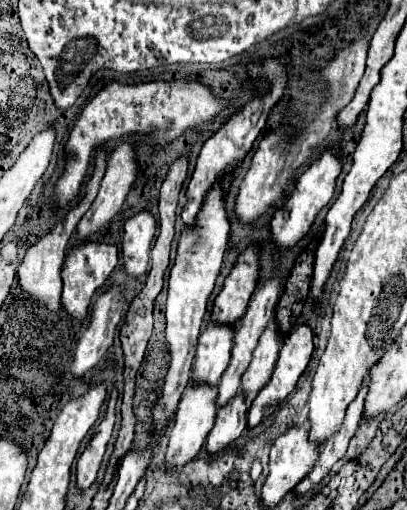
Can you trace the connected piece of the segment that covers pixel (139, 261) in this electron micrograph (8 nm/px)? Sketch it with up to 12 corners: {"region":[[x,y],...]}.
{"region":[[139,212],[125,222],[121,252],[127,276],[147,272],[153,214]]}

